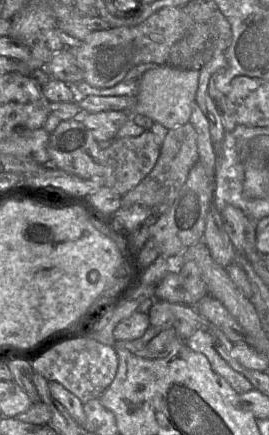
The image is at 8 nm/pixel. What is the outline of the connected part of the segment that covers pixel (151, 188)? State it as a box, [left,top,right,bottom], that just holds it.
[121,123,198,216]

